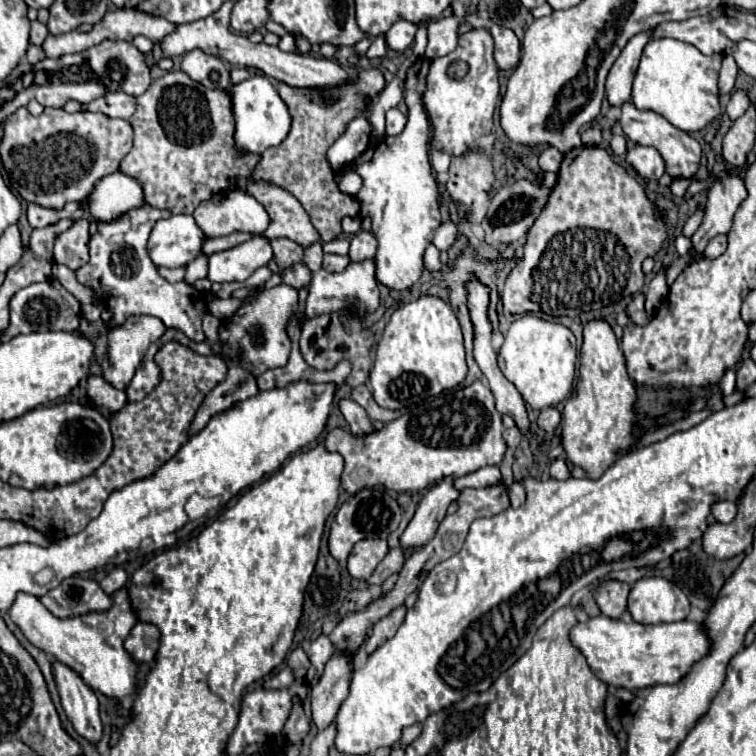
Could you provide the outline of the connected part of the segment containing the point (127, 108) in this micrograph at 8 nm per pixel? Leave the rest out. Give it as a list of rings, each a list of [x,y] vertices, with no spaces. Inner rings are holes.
[[[116,91],[116,93],[106,93],[90,103],[86,103],[86,111],[100,111],[108,117],[120,117],[120,119],[130,119],[134,115],[134,103],[136,99]]]

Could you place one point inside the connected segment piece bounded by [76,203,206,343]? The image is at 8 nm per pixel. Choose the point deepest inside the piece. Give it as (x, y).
(123, 277)

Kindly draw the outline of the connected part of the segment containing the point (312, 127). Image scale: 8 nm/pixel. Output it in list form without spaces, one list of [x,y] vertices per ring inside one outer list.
[[[378,69],[362,71],[360,77],[352,83],[346,83],[336,89],[324,91],[318,89],[296,89],[286,83],[278,83],[278,93],[282,101],[290,107],[292,129],[290,135],[280,143],[280,147],[270,147],[262,153],[262,161],[254,169],[254,179],[266,179],[286,191],[290,191],[310,215],[312,225],[324,241],[332,241],[342,235],[342,217],[358,217],[360,203],[356,197],[342,195],[334,181],[334,169],[330,167],[326,153],[332,143],[342,135],[346,123],[358,117],[362,111],[362,95],[366,99],[376,97],[384,89],[384,77]]]

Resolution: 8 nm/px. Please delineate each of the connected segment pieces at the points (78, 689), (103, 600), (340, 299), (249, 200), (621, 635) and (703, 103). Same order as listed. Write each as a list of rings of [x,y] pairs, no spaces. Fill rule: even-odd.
[[[54,661],[54,679],[58,685],[62,707],[72,721],[76,733],[96,743],[102,735],[98,697],[74,669],[60,661]]]
[[[70,577],[40,597],[42,605],[56,617],[76,617],[90,611],[108,611],[112,597],[92,579]]]
[[[312,243],[304,249],[304,263],[312,272],[312,281],[310,281],[310,295],[306,299],[306,309],[304,309],[304,317],[312,319],[316,315],[322,315],[320,311],[326,313],[338,313],[348,309],[352,315],[368,315],[374,313],[380,307],[380,291],[378,291],[378,283],[376,283],[376,261],[374,259],[366,259],[366,261],[358,261],[358,263],[350,263],[342,273],[330,273],[322,267],[323,260],[322,243]],[[352,301],[358,301],[358,307],[352,305]]]
[[[230,189],[230,191],[222,191],[218,195],[214,195],[208,201],[202,201],[196,211],[194,211],[194,219],[198,223],[198,227],[204,231],[206,237],[220,237],[220,235],[230,235],[232,231],[242,231],[242,233],[250,233],[250,235],[260,235],[268,229],[270,225],[270,215],[266,213],[266,209],[246,191],[242,189]]]
[[[598,615],[588,623],[578,623],[574,631],[570,631],[570,639],[574,639],[574,645],[584,653],[598,679],[630,691],[654,685],[674,685],[690,673],[694,663],[710,653],[708,633],[700,623],[692,621],[642,625],[628,619],[614,621]]]
[[[652,39],[642,53],[632,87],[632,103],[642,111],[658,111],[674,127],[692,133],[720,115],[718,73],[723,55],[702,55],[694,45],[678,39]]]

